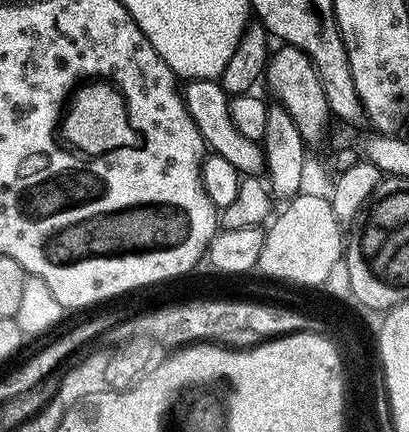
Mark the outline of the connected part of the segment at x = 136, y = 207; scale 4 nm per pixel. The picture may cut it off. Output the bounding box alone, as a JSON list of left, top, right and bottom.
[106,200,192,262]

